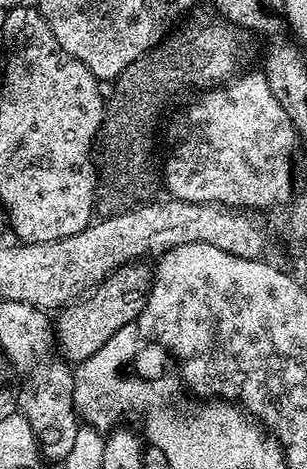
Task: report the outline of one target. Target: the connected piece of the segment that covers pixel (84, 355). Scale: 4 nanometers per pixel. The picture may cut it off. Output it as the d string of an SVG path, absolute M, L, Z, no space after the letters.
M137 263L119 266L97 286L80 296L54 316L54 338L60 344L61 353L72 362L80 363L92 357L98 349L120 329L131 325L145 306L145 293L149 287L150 274Z

